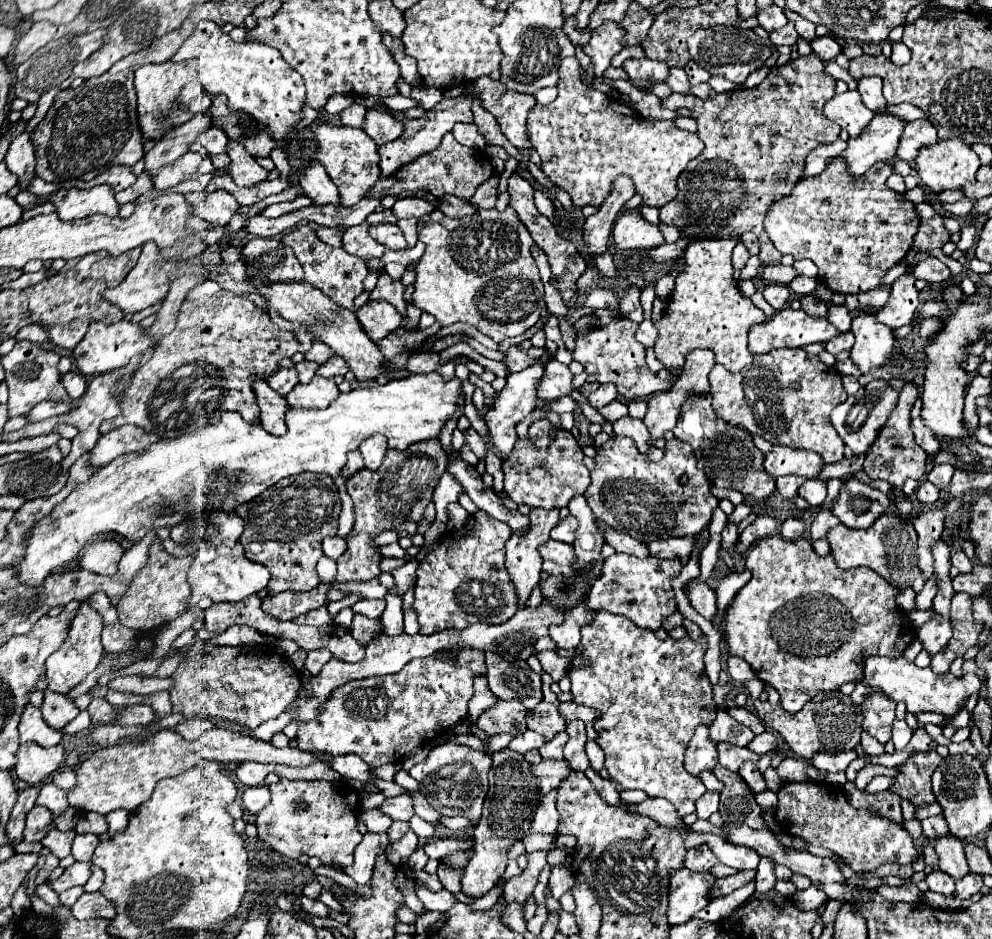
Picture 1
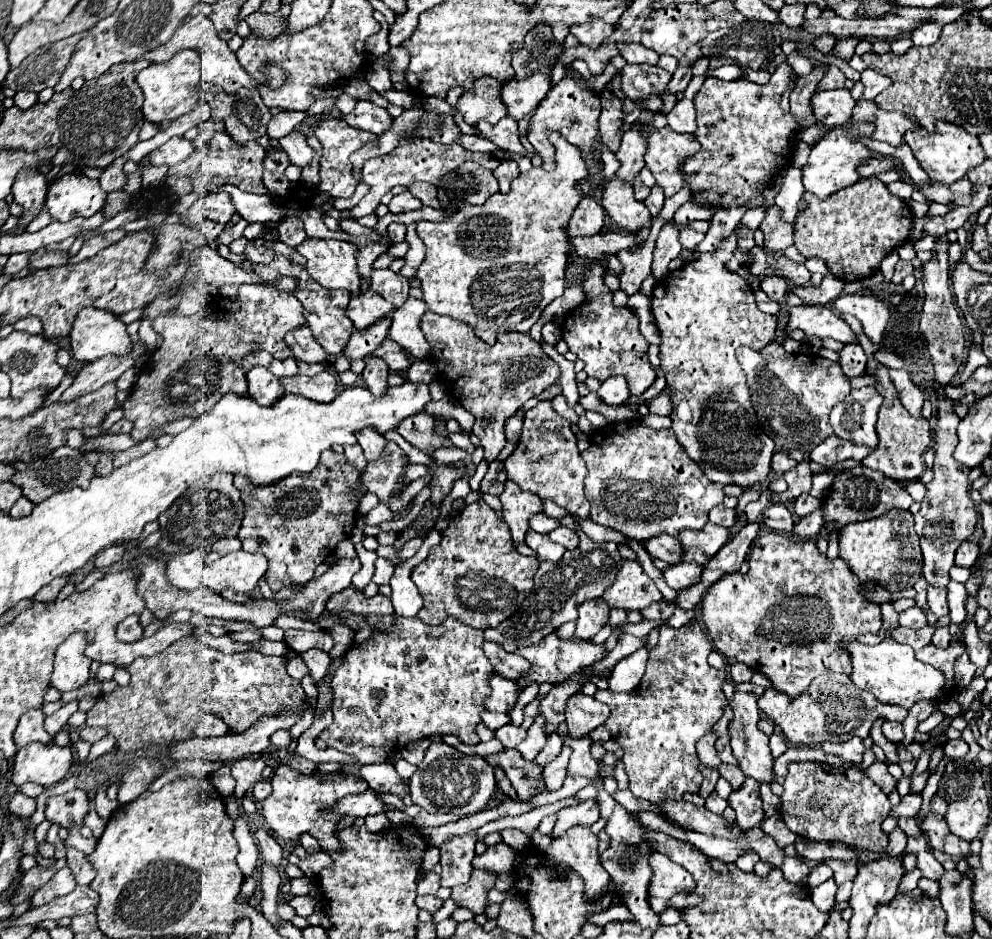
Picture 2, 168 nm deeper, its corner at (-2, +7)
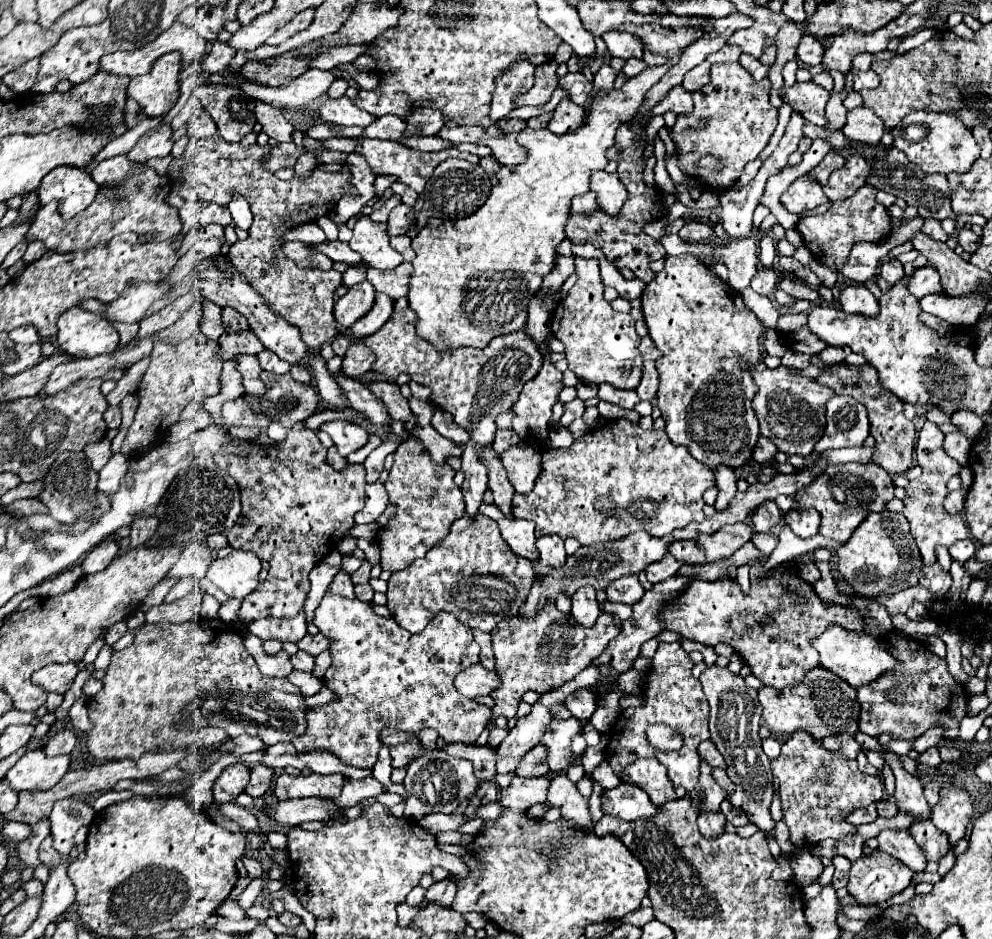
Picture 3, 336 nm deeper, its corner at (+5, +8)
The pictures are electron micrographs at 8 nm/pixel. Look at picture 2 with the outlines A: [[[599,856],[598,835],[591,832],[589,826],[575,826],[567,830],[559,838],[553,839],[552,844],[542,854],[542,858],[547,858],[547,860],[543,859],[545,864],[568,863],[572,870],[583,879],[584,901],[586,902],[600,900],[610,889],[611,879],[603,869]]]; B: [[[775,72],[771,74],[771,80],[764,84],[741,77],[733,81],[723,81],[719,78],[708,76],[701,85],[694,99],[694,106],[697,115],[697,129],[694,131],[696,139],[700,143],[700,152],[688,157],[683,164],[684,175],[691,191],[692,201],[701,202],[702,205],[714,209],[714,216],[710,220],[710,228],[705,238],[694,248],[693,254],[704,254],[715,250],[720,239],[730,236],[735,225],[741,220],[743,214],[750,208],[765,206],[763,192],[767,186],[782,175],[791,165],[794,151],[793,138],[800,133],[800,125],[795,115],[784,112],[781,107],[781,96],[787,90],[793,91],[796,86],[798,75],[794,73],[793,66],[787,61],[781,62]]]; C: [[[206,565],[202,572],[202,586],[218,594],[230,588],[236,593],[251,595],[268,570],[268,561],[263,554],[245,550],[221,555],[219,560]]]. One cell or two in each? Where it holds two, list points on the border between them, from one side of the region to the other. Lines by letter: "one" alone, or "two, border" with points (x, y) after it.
A: one
B: two, border (748, 208), (742, 205), (729, 209), (719, 209), (714, 213)
C: one

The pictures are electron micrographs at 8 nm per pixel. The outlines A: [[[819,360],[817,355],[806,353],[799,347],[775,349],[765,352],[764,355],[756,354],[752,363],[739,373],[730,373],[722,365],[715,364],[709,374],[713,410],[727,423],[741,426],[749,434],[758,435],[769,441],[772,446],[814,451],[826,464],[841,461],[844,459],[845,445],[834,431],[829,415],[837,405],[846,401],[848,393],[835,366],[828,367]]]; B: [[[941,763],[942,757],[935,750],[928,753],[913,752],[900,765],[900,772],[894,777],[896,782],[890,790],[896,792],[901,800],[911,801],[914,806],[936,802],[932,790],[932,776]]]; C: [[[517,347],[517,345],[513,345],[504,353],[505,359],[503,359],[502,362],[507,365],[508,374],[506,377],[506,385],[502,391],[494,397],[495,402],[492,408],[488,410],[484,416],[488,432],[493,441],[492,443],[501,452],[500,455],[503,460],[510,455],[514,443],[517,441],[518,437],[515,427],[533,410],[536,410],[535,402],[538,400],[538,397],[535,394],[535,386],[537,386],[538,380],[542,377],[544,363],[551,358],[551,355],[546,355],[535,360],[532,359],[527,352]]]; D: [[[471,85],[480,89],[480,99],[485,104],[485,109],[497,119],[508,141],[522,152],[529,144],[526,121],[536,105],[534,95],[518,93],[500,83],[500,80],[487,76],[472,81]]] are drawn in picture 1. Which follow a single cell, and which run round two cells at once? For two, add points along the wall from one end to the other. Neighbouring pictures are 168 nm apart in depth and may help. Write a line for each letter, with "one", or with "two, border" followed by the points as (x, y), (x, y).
A: one
B: one
C: two, border (536, 361), (522, 370), (513, 371), (508, 374)
D: one

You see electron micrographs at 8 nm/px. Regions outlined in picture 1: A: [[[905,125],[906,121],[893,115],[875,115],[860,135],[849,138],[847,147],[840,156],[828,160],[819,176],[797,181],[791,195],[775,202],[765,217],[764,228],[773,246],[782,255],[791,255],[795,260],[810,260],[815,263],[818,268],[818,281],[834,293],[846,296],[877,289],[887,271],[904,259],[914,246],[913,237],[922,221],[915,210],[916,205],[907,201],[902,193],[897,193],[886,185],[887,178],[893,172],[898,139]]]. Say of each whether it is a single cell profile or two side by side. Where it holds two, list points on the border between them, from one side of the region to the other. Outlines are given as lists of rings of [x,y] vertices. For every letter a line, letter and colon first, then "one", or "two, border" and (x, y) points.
A: two, border (840, 156), (845, 164), (844, 171), (855, 178), (875, 162), (892, 163)

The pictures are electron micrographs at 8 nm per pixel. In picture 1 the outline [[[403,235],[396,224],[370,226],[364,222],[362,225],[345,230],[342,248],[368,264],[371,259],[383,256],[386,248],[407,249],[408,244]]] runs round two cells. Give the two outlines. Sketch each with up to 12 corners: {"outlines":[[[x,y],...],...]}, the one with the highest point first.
{"outlines":[[[369,224],[349,228],[342,248],[366,264],[385,246],[371,238]],[[396,224],[369,226],[371,238],[391,250],[407,249]]]}

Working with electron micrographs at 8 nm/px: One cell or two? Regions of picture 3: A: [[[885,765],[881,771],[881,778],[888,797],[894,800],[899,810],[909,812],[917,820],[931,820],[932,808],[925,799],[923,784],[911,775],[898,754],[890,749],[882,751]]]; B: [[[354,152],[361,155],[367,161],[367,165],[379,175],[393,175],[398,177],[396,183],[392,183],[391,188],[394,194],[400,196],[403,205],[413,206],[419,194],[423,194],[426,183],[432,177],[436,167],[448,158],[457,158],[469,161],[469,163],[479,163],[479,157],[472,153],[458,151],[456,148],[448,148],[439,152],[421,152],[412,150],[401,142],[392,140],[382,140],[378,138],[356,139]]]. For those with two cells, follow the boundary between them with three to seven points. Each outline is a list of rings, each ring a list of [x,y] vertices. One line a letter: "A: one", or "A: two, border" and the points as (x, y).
A: two, border (885, 764), (891, 770), (894, 778), (892, 798)
B: two, border (399, 179), (408, 186), (418, 194)

